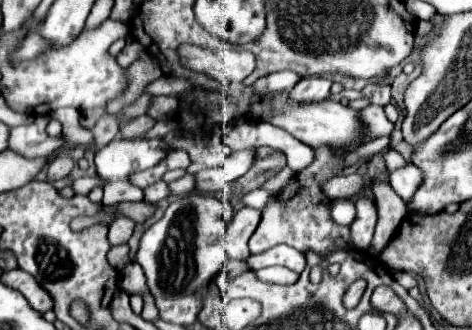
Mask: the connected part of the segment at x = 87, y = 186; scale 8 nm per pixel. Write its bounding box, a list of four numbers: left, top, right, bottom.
[72,176,104,194]

